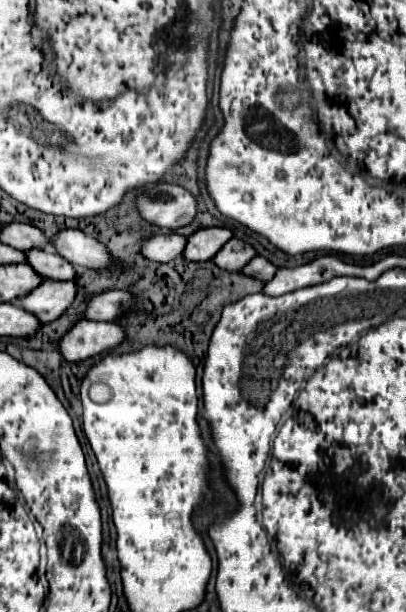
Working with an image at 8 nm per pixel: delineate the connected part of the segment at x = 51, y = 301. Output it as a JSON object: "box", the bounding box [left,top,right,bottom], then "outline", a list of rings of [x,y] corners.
{"box":[17,279,77,323],"outline":[[[45,279],[37,289],[27,297],[21,297],[17,303],[35,313],[43,323],[59,319],[75,301],[77,285],[73,281],[51,281]]]}

